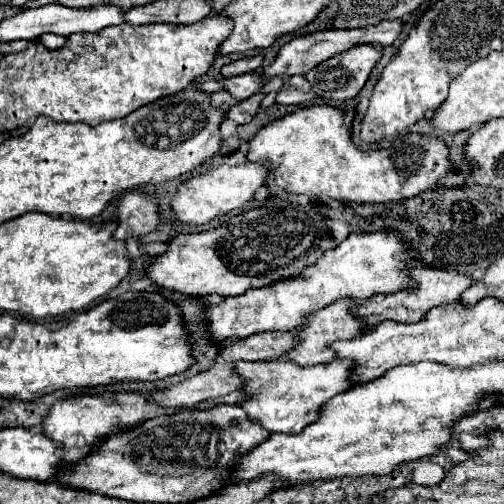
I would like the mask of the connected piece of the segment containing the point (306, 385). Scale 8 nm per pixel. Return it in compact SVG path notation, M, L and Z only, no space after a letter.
M333 360L311 368L295 368L295 364L287 362L237 362L235 366L235 374L243 378L241 390L245 392L245 400L241 408L247 412L249 420L257 422L267 432L281 434L299 434L311 424L321 404L349 388L349 372L351 364L347 364L347 360Z

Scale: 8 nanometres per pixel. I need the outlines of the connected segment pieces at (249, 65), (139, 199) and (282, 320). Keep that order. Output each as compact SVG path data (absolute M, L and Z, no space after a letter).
M255 54L251 58L241 58L237 62L231 62L227 66L221 68L221 76L225 78L231 78L231 76L237 76L237 74L245 74L245 72L253 72L257 68L261 68L261 62L263 62L263 56L261 54Z
M125 192L117 206L117 230L115 240L127 240L131 236L145 236L157 226L157 202L155 198L139 192Z
M395 232L349 234L341 244L331 248L331 252L325 252L317 264L307 266L295 278L279 280L263 288L249 288L243 296L227 296L221 302L207 302L203 314L209 324L211 340L221 344L227 338L239 340L259 332L293 330L303 316L309 316L309 312L317 312L339 298L363 300L373 294L393 294L403 288L413 288L413 282L407 276L407 258L407 244L403 244Z

